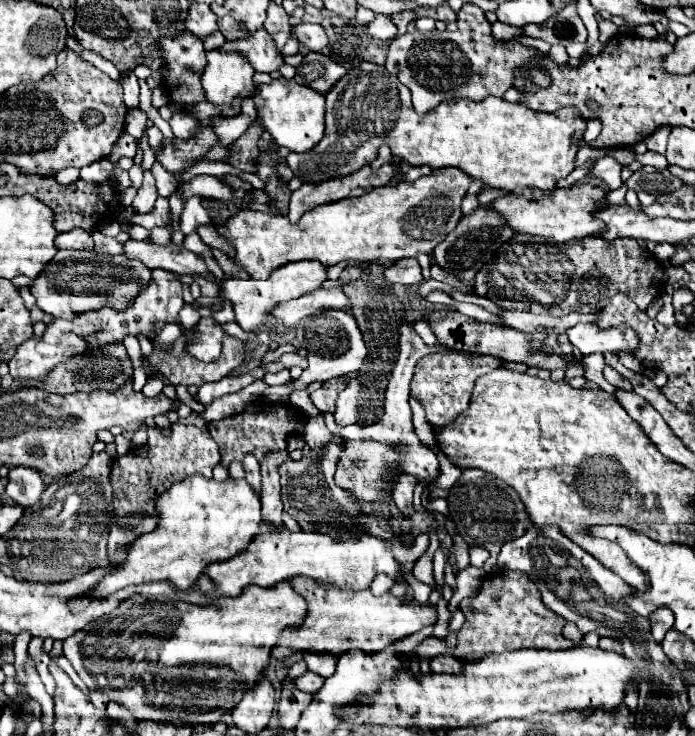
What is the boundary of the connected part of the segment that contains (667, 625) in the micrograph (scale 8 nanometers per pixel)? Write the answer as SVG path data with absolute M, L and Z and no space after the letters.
M668 608L657 609L650 617L651 633L655 641L661 643L668 630L673 628L674 615Z

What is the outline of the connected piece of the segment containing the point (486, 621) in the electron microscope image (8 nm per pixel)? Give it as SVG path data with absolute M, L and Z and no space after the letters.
M500 570L496 574L486 576L480 592L476 596L463 599L460 609L466 621L458 634L458 644L456 644L458 658L472 654L506 652L518 648L556 650L556 642L552 642L552 635L562 636L561 631L564 627L562 616L558 616L542 602L540 590L532 580L528 580L528 576L524 576L524 572Z

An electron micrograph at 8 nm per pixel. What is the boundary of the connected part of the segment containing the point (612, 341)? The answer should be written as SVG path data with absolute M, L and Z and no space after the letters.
M576 324L566 330L568 340L576 346L582 356L592 352L620 352L620 350L634 350L638 346L638 338L630 326L616 326L602 330L596 324Z

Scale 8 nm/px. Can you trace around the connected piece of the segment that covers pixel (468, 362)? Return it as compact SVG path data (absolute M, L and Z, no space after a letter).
M428 354L416 366L416 372L412 378L412 394L418 400L422 400L426 408L426 418L432 426L446 426L460 412L468 408L468 400L470 400L476 378L492 372L498 366L500 366L500 358L494 358L494 356L464 358L456 354Z

